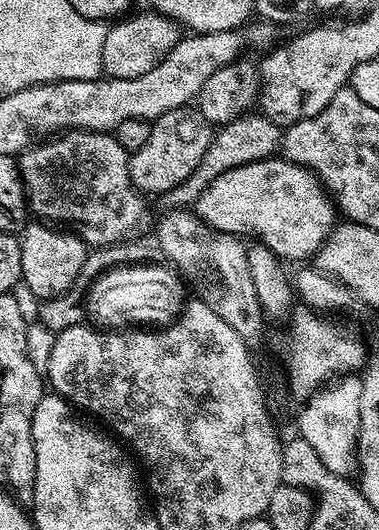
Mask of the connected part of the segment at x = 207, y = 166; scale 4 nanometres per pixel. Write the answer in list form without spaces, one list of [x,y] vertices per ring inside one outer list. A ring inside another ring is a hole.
[[[256,112],[242,115],[237,120],[221,127],[215,133],[213,141],[210,142],[208,150],[201,157],[200,164],[196,166],[192,176],[187,181],[181,182],[176,188],[159,195],[158,202],[162,206],[161,209],[169,212],[191,207],[198,202],[205,188],[208,188],[208,185],[212,184],[217,176],[222,176],[224,172],[231,171],[232,168],[277,155],[282,145],[283,133],[283,127]]]

